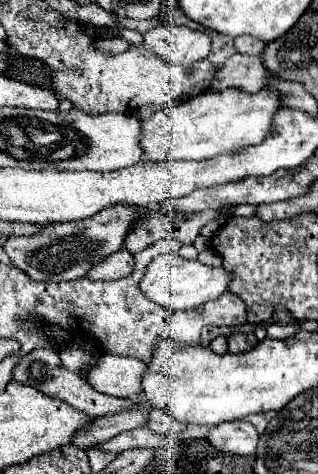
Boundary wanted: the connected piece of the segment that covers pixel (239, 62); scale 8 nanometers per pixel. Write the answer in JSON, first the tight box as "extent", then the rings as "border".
{"extent":[210,53,268,93],"border":[[[234,53],[222,67],[216,69],[216,75],[210,83],[210,91],[224,91],[224,89],[240,89],[246,93],[258,93],[264,89],[268,81],[268,71],[262,67],[260,57]]]}

